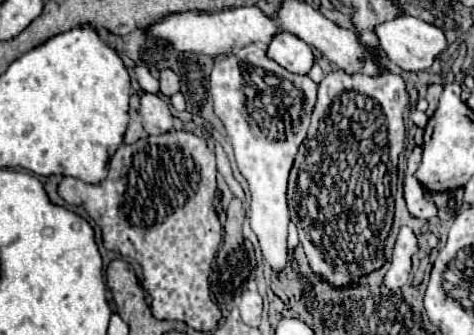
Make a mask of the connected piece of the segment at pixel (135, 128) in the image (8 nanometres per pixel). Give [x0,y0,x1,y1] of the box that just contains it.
[125,92,145,144]

